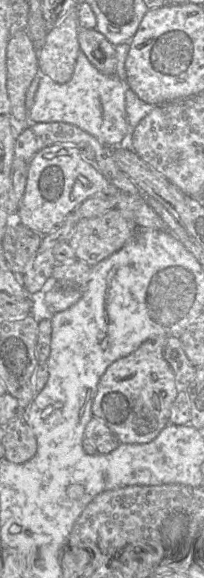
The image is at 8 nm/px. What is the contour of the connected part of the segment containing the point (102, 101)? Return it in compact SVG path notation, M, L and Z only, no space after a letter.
M80 50L72 77L66 83L56 83L49 76L40 74L34 104L28 111L28 115L36 124L70 123L91 134L103 145L117 145L126 135L132 134L134 129L127 121L125 109L125 93L128 88L125 81L99 71Z

